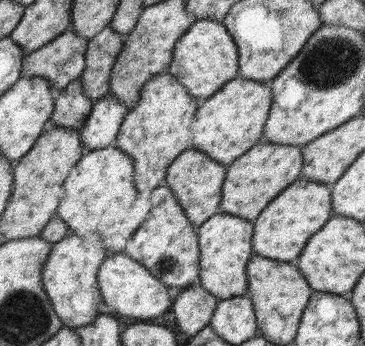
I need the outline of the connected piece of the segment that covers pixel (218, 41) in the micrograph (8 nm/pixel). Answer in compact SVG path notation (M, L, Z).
M199 20L175 42L173 59L166 72L181 82L189 95L206 100L214 95L225 83L239 76L239 54L223 23Z

